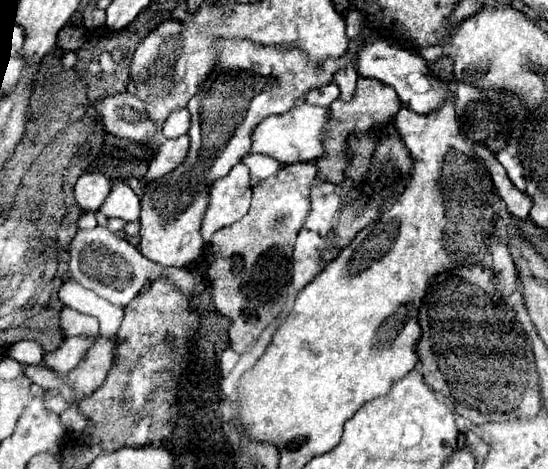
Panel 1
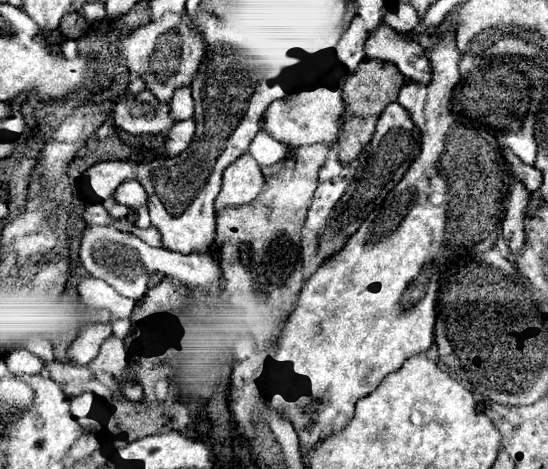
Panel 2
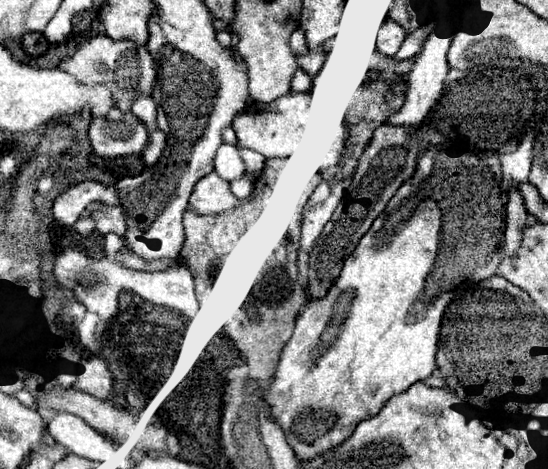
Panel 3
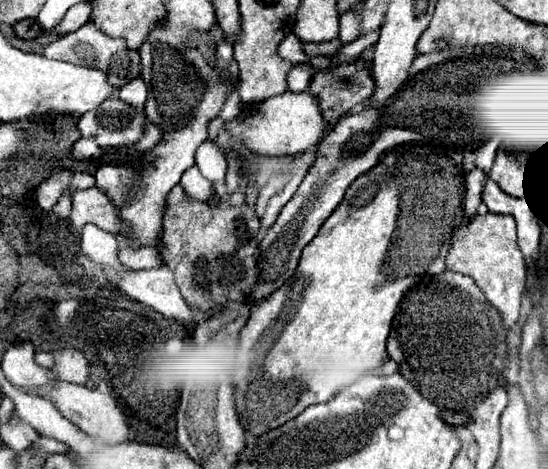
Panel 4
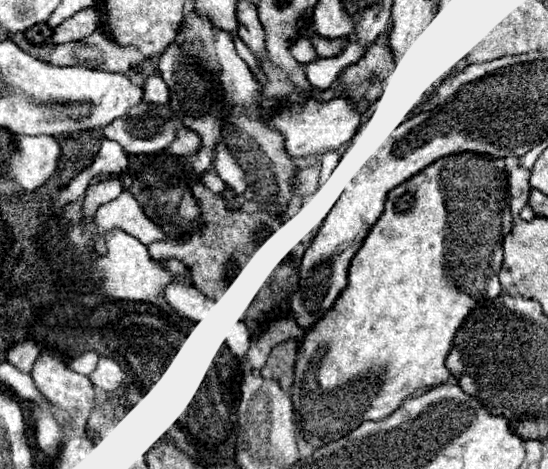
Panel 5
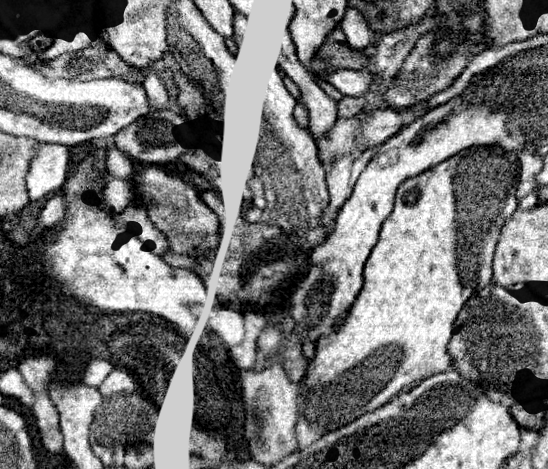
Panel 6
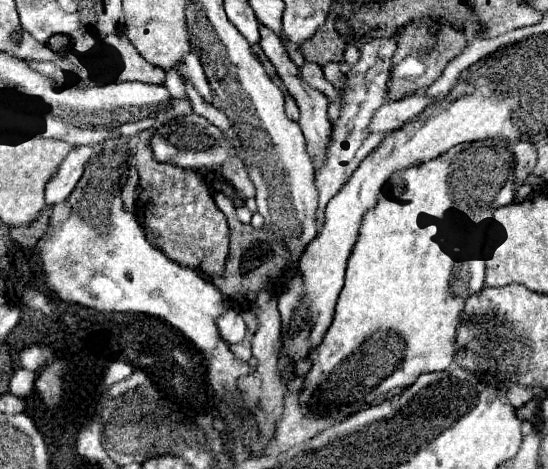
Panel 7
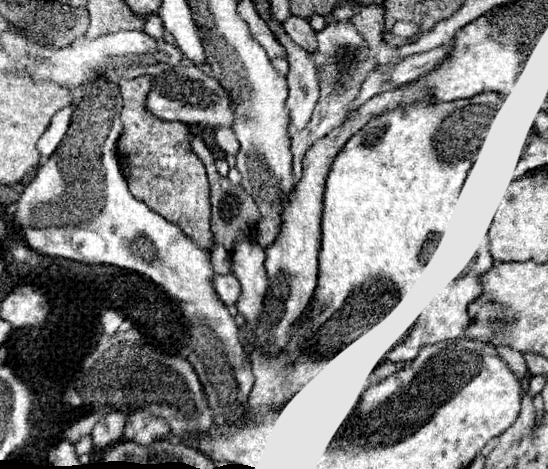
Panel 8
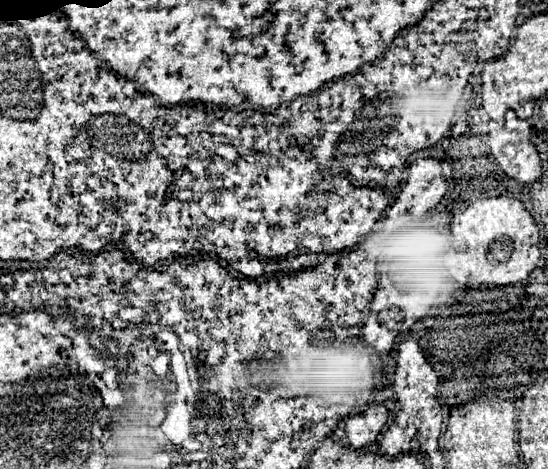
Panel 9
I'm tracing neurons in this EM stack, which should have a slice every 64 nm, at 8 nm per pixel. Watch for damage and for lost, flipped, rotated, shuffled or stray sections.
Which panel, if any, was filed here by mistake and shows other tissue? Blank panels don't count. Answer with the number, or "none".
9

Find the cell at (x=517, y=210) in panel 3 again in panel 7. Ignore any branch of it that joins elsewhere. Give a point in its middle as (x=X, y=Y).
(x=526, y=151)

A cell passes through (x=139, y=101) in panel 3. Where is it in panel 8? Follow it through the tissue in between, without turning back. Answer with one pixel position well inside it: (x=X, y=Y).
(x=153, y=27)

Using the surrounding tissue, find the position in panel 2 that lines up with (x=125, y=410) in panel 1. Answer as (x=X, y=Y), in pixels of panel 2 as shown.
(x=138, y=399)

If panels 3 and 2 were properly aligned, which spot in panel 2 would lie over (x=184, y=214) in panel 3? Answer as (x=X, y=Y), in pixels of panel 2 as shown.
(x=218, y=198)

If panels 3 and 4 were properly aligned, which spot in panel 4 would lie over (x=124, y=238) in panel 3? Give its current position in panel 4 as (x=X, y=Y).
(x=103, y=228)

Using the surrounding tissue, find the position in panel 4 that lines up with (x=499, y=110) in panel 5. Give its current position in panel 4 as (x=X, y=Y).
(x=459, y=99)

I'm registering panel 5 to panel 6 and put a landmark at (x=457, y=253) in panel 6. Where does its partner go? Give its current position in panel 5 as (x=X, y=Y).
(x=461, y=264)

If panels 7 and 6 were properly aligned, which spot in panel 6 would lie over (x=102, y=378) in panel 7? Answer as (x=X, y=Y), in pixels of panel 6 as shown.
(x=92, y=376)

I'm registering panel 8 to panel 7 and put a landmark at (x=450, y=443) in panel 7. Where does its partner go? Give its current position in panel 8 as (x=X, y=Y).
(x=449, y=415)

